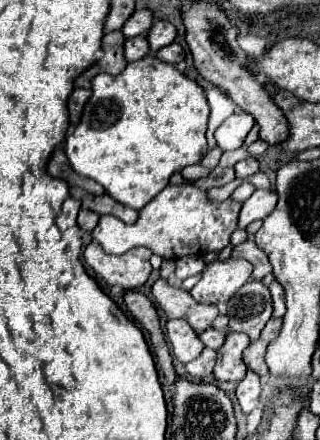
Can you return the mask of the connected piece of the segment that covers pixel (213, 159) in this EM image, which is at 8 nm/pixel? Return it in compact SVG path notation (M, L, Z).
M216 145L213 149L207 152L205 157L203 157L201 164L212 171L216 166L218 166L222 153L223 151L221 151L221 149Z

